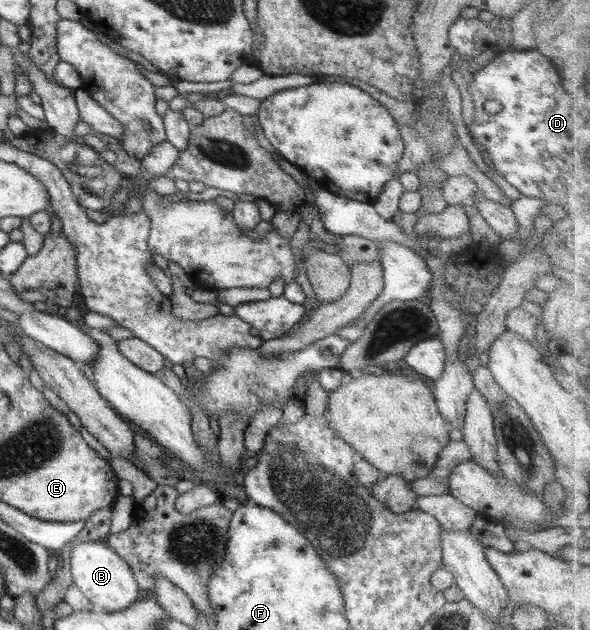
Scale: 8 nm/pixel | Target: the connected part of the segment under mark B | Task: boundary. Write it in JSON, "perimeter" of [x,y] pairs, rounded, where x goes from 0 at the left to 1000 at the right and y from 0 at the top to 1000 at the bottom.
{"perimeter":[[[147,857],[124,865],[117,876],[115,903],[122,911],[122,927],[141,940],[159,963],[171,963],[181,971],[193,973],[232,954],[239,933],[229,924],[225,906],[178,859]]]}

